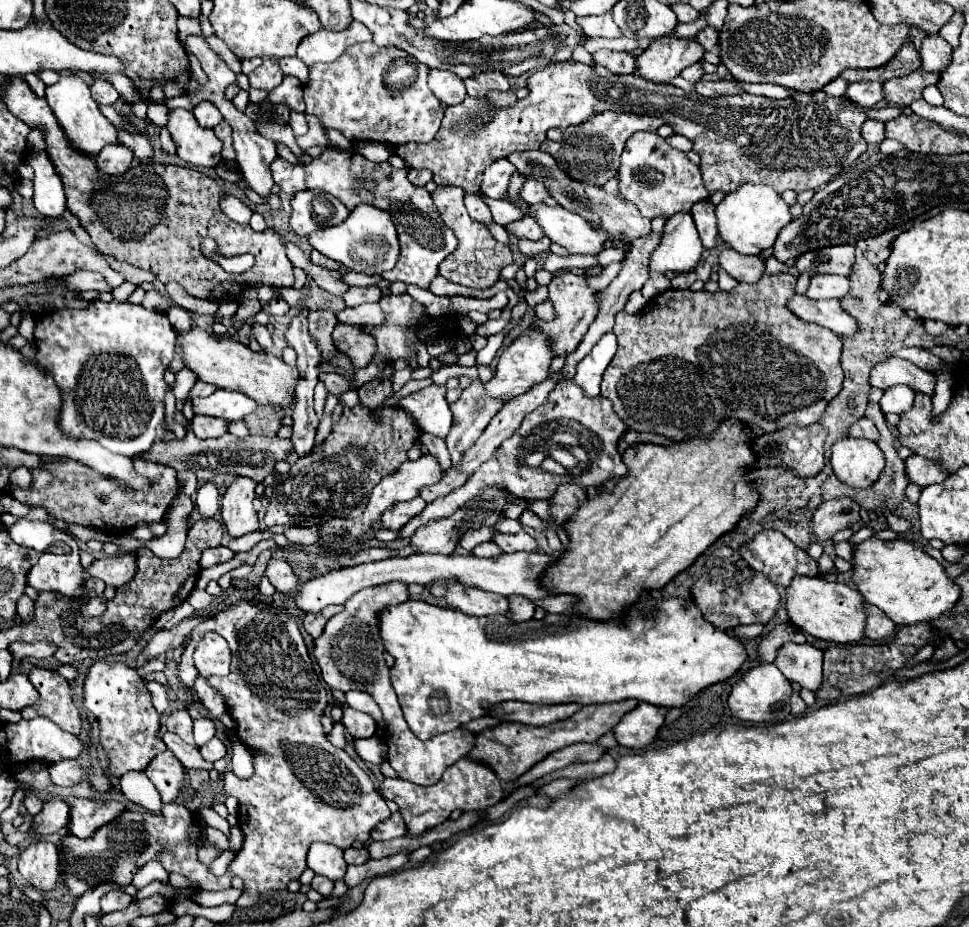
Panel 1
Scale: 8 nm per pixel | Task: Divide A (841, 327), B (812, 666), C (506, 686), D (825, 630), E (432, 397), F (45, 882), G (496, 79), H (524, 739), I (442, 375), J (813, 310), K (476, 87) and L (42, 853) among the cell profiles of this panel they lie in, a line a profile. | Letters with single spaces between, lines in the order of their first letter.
A J
B
C
D
E
F L
G K
H
I

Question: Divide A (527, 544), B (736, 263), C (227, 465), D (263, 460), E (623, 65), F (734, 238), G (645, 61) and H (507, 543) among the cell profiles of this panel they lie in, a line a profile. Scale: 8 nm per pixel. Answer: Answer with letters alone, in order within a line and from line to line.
A H
B
C D
E
F
G

